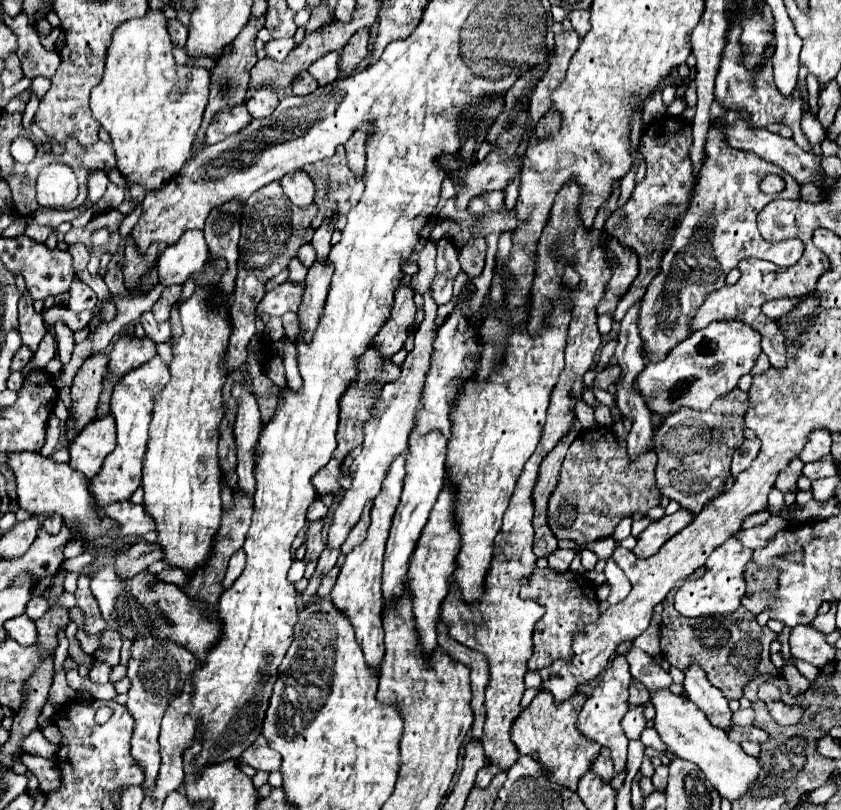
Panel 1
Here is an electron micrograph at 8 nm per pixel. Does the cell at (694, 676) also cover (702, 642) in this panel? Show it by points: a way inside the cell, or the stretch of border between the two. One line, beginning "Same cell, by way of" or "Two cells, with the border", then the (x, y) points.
Two cells, with the border (684, 671), (685, 668), (694, 663), (701, 666), (707, 673), (711, 684), (722, 690), (728, 701)

